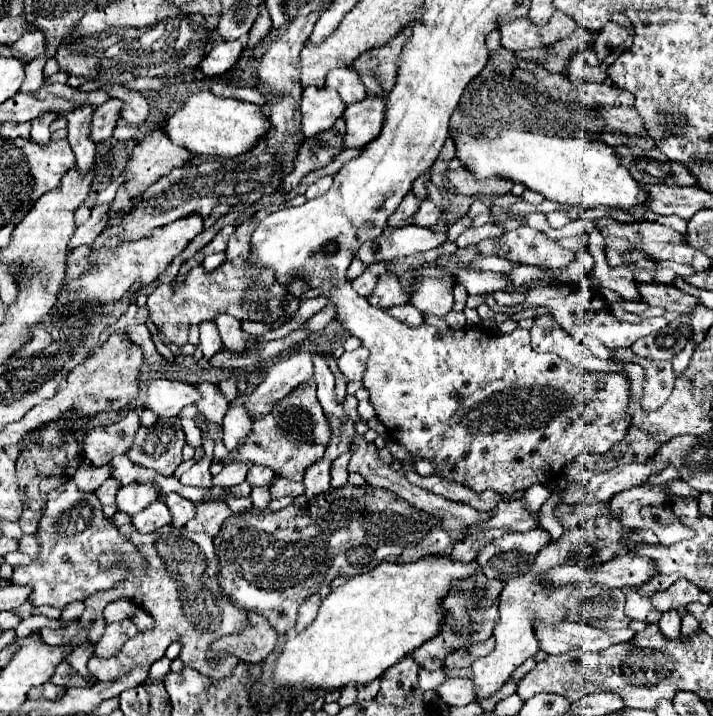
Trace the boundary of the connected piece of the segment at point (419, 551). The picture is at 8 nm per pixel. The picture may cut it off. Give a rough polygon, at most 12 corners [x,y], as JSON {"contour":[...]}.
{"contour":[[364,486],[232,514],[222,592],[278,634],[338,576],[444,554],[440,520]]}

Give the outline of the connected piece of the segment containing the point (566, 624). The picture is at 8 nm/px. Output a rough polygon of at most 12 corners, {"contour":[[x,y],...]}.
{"contour":[[564,620],[538,622],[546,654],[600,652],[630,642],[632,628],[608,630]]}

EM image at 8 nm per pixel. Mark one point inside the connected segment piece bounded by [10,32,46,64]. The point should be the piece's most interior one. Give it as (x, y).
(33, 45)

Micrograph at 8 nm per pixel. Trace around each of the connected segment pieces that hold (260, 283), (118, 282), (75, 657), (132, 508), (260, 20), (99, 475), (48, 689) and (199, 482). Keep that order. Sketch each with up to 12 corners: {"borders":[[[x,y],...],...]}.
{"borders":[[[242,222],[214,272],[148,296],[150,320],[176,344],[218,314],[264,322],[288,294],[272,270],[248,266],[250,236]],[[200,214],[100,248],[68,282],[76,300],[116,302],[154,282],[202,232]],[[82,642],[64,662],[84,678],[94,678],[86,670],[94,644]],[[132,482],[118,490],[120,512],[138,514],[160,498],[156,484]],[[264,4],[258,8],[256,22],[248,34],[248,48],[270,32],[270,16]],[[88,458],[74,474],[80,492],[96,492],[112,466],[92,466]],[[52,682],[32,688],[28,698],[58,700],[66,688]],[[204,456],[180,476],[182,484],[208,488],[212,476]]]}

